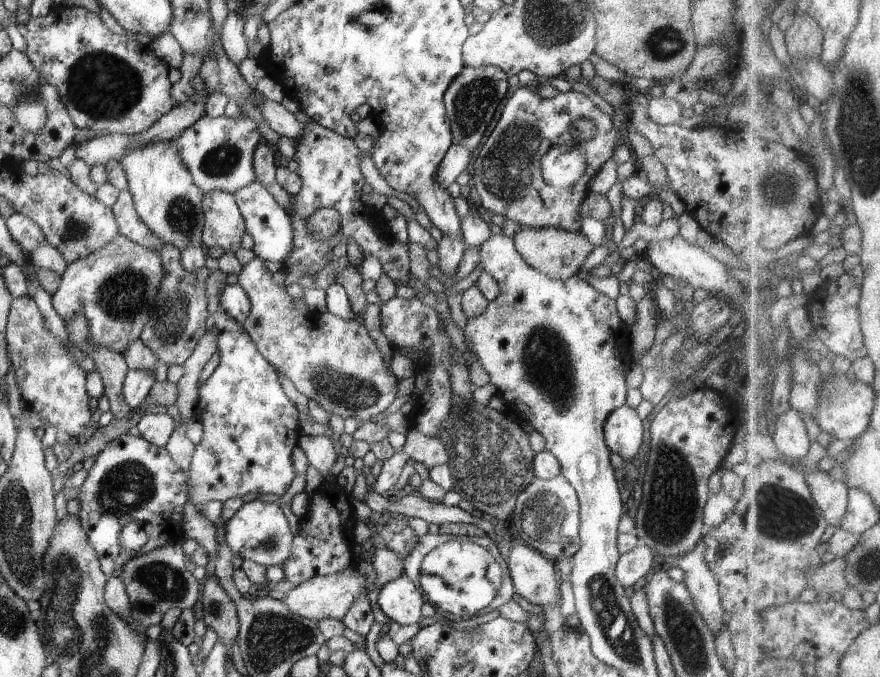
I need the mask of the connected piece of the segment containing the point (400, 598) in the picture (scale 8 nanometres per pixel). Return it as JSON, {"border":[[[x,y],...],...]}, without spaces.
{"border":[[[402,575],[380,588],[377,604],[393,622],[410,625],[422,619],[422,606],[427,601],[425,591]]]}

